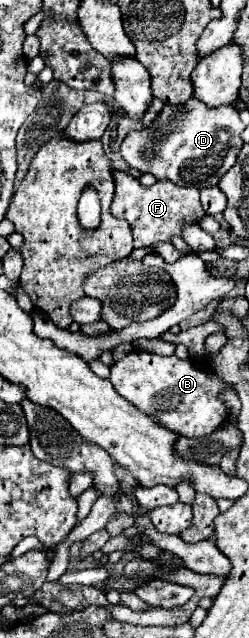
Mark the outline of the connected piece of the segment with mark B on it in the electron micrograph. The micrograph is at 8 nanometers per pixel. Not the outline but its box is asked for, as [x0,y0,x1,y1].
[110,350,230,438]

